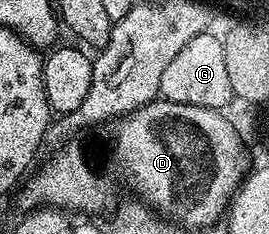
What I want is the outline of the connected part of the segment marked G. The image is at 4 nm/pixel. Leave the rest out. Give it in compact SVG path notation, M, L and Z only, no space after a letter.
M206 31L195 35L187 47L183 47L171 63L167 63L167 68L163 70L163 79L159 79L161 88L160 96L171 103L187 103L191 107L207 107L208 109L228 110L228 105L235 101L231 78L227 75L227 63L223 60L222 38L213 34L213 31Z

